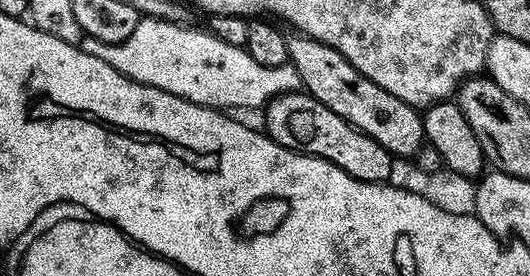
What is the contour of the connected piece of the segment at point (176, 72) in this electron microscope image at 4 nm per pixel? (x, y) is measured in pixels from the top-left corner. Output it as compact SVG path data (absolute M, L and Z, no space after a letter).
M143 16L123 43L102 42L83 36L78 46L84 53L106 61L112 68L140 84L161 88L164 92L180 95L203 107L260 109L273 97L301 88L301 78L291 63L282 66L261 65L250 57L243 46L192 26Z

